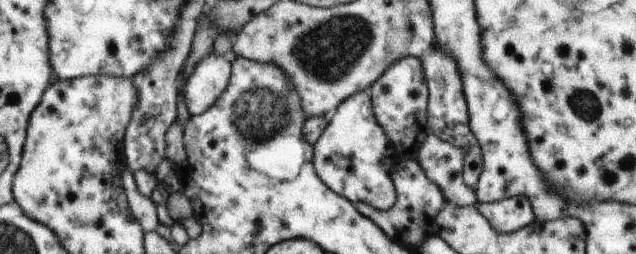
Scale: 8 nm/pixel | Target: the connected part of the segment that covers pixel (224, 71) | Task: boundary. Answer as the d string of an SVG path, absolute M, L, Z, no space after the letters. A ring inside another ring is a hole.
M210 53L198 63L184 86L184 96L193 115L208 112L230 88L233 61L234 55Z

